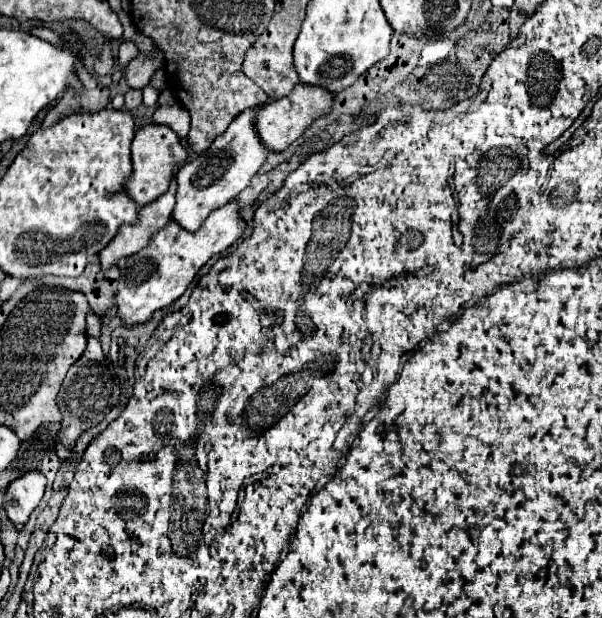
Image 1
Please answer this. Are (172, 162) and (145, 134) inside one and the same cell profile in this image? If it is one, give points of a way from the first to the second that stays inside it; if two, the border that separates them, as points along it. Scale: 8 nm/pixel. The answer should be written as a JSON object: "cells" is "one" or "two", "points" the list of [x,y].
{"cells":"one","points":[[157,150]]}

